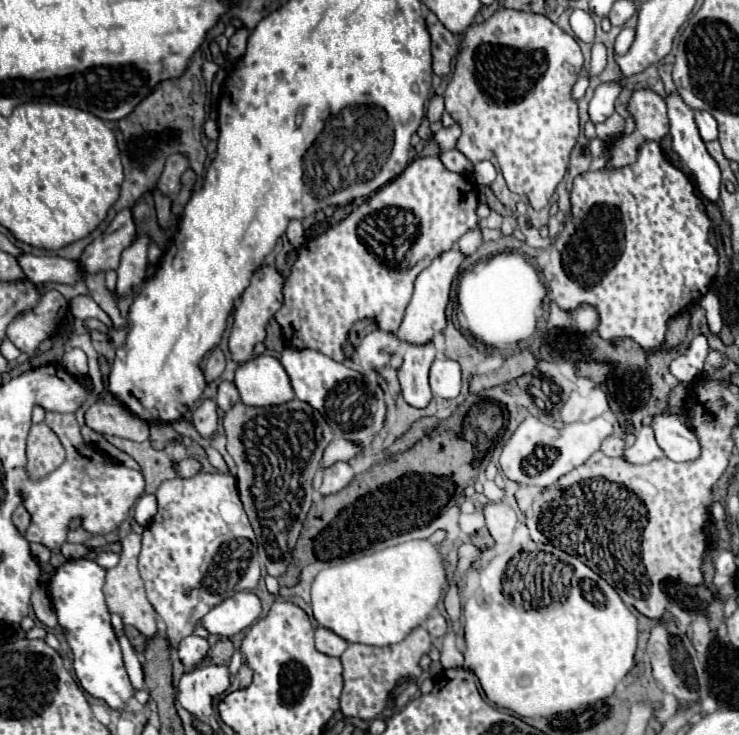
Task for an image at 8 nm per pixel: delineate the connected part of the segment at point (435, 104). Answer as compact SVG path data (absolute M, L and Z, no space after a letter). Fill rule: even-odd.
M433 96L429 100L429 106L427 106L427 118L429 118L429 122L439 122L443 110L445 110L443 108L443 98L441 96Z

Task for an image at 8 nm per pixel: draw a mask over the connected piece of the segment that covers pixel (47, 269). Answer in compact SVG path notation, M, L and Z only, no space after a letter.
M21 254L17 256L17 262L33 284L45 284L45 282L59 282L59 284L75 284L81 280L81 270L77 262L65 260L65 258L53 258L53 256L33 256L33 254Z

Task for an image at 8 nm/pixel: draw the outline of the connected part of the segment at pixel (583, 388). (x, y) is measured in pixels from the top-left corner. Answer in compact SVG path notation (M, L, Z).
M577 378L577 390L561 408L563 422L589 422L609 410L607 394L589 378Z

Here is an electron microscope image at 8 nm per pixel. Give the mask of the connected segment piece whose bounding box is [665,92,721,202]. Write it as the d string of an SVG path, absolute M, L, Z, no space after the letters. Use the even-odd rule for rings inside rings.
M669 92L665 96L667 102L667 110L669 110L669 122L671 122L671 136L673 136L673 150L679 154L681 162L685 164L685 168L691 172L693 182L699 190L699 194L703 198L709 198L711 202L719 202L719 184L721 184L721 172L717 162L707 154L705 150L705 142L701 140L701 134L697 130L695 118L693 118L693 110L683 102L681 94L677 92Z

